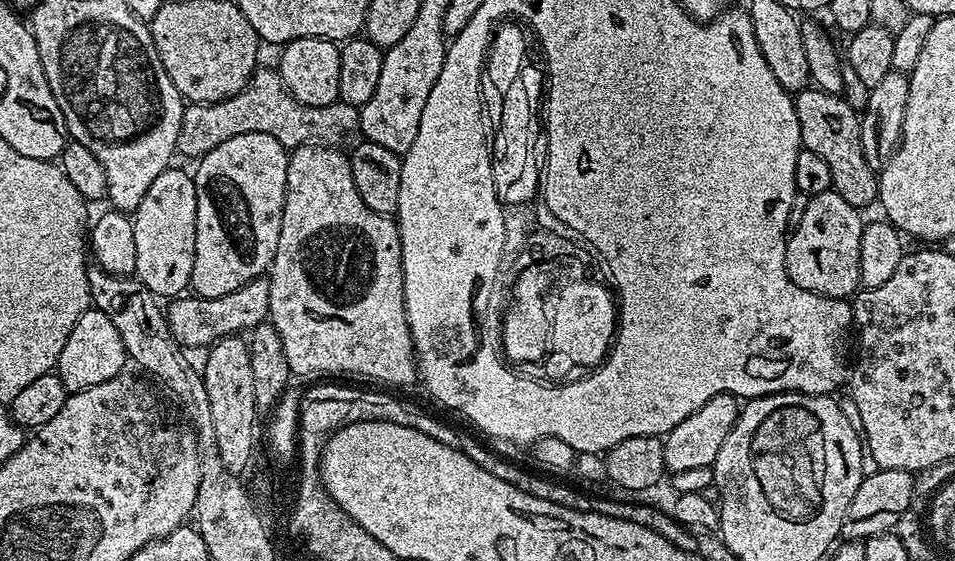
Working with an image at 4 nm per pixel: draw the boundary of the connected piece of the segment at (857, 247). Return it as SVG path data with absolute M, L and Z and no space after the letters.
M829 190L811 197L802 222L791 229L788 236L788 277L802 286L802 290L810 290L831 300L851 297L861 287L860 259L866 220L860 216L863 216L861 209L850 206L850 202L846 202L846 198L842 198L842 194L837 192Z

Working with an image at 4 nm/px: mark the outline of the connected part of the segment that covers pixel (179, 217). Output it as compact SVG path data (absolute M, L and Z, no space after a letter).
M169 166L154 178L150 190L142 194L142 202L138 202L136 211L131 213L138 257L134 275L158 298L179 297L191 285L194 270L196 182L191 171L183 172L176 167Z

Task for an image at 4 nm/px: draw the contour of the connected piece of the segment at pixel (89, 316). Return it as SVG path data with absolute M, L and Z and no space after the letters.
M89 306L82 318L78 318L74 330L70 330L70 338L66 338L66 346L62 346L62 354L54 371L71 394L90 386L98 386L98 382L110 382L110 378L125 371L124 364L127 360L128 351L122 346L122 334L118 334L114 322L110 322L110 318L102 314L102 310Z

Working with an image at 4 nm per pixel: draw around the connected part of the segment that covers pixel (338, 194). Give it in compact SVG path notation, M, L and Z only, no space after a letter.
M302 144L299 148L291 149L288 157L288 169L286 170L286 198L284 199L284 209L282 210L282 230L278 234L278 250L272 259L272 267L267 275L269 282L270 298L269 312L270 323L278 330L278 334L282 338L282 350L286 350L286 362L290 366L293 377L308 376L311 372L353 372L356 376L369 376L369 381L375 382L380 386L392 386L388 384L408 384L418 376L416 367L416 351L412 345L412 335L410 334L410 326L406 318L406 306L404 305L404 271L402 270L402 242L400 241L400 230L396 226L395 219L391 216L383 216L374 210L370 210L366 206L366 202L362 202L362 194L358 194L358 186L354 186L354 174L350 170L350 162L345 153L340 153L341 149L336 146L327 144Z

